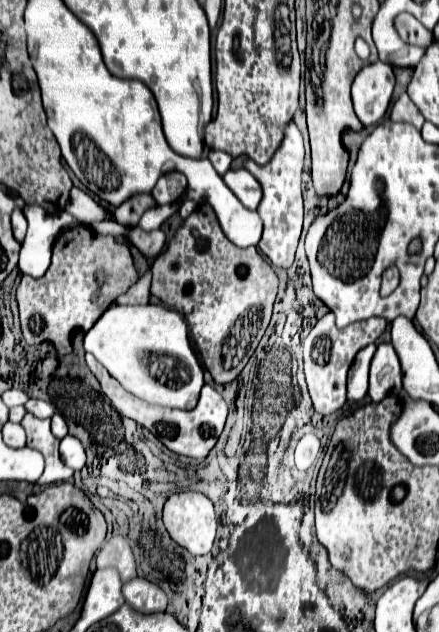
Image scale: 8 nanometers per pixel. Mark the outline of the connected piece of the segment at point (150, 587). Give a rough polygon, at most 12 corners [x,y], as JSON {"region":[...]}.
{"region":[[143,577],[123,585],[125,603],[139,613],[167,607],[163,589]]}

